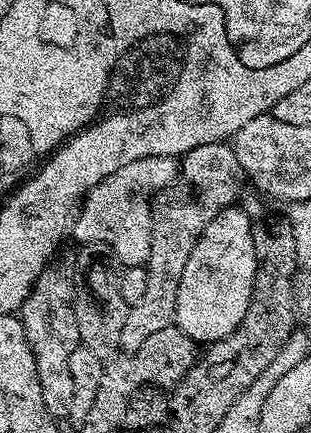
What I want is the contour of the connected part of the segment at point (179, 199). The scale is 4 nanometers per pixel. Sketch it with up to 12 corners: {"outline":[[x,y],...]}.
{"outline":[[229,143],[196,146],[150,202],[148,283],[119,345],[174,324],[180,274],[204,226],[235,207]]}

